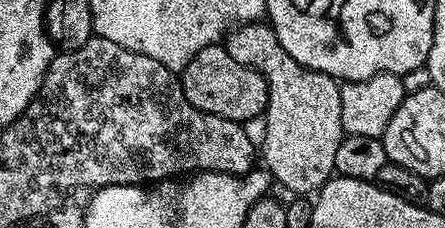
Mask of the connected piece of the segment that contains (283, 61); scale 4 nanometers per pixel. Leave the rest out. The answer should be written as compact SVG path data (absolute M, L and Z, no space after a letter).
M255 22L234 26L224 37L224 47L236 62L256 70L266 80L268 86L268 102L266 103L266 129L264 142L260 145L260 156L266 159L265 171L269 172L275 181L278 180L290 192L317 193L318 189L326 185L326 181L335 175L334 163L336 150L340 150L343 138L342 123L340 122L340 90L342 84L333 76L317 72L311 68L300 66L292 54L280 46L280 38L276 38L273 28L266 22Z

